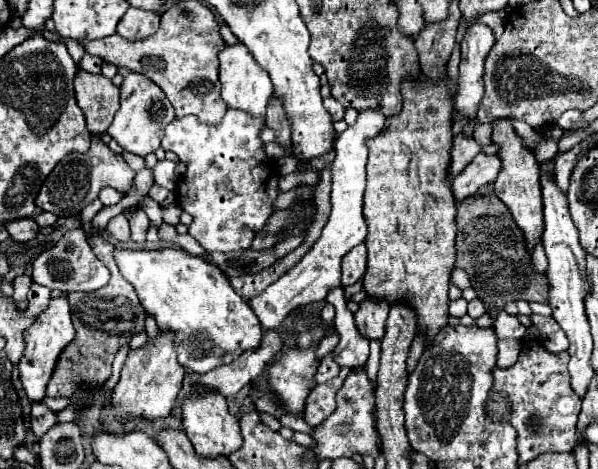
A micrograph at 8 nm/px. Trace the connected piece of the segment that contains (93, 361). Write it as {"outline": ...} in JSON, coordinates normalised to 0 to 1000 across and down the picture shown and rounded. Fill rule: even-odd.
{"outline":[[[189,437],[172,441],[156,463],[156,510],[152,527],[159,544],[176,561],[176,569],[186,578],[186,599],[156,625],[115,625],[115,650],[119,650],[119,676],[125,697],[125,723],[105,744],[99,757],[92,791],[102,791],[102,804],[85,804],[79,821],[79,846],[119,846],[125,834],[125,817],[145,812],[145,817],[176,817],[186,800],[186,774],[192,753],[206,731],[216,731],[226,710],[232,710],[242,693],[242,659],[232,650],[232,638],[226,629],[226,616],[219,603],[209,599],[209,591],[196,574],[196,557],[189,548],[189,518],[176,501],[179,471],[192,458],[202,458],[212,446],[212,437]],[[156,753],[156,757],[149,757]]]}

